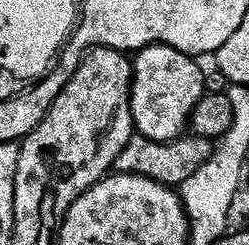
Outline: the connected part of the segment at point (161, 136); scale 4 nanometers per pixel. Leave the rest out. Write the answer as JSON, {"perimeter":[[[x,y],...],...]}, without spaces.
{"perimeter":[[[149,45],[147,49],[137,50],[132,64],[134,82],[130,88],[130,110],[134,116],[135,130],[148,139],[177,141],[187,132],[194,108],[200,103],[202,97],[207,95],[205,76],[200,73],[200,67],[197,66],[195,58],[189,53],[181,53],[167,45]]]}

